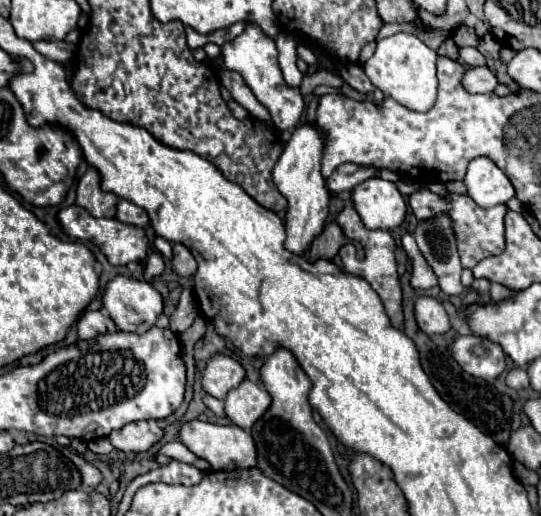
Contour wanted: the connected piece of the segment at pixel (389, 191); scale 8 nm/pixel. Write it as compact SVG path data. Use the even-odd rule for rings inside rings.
M380 178L358 184L352 190L352 204L368 230L398 228L406 216L406 198L392 182Z

